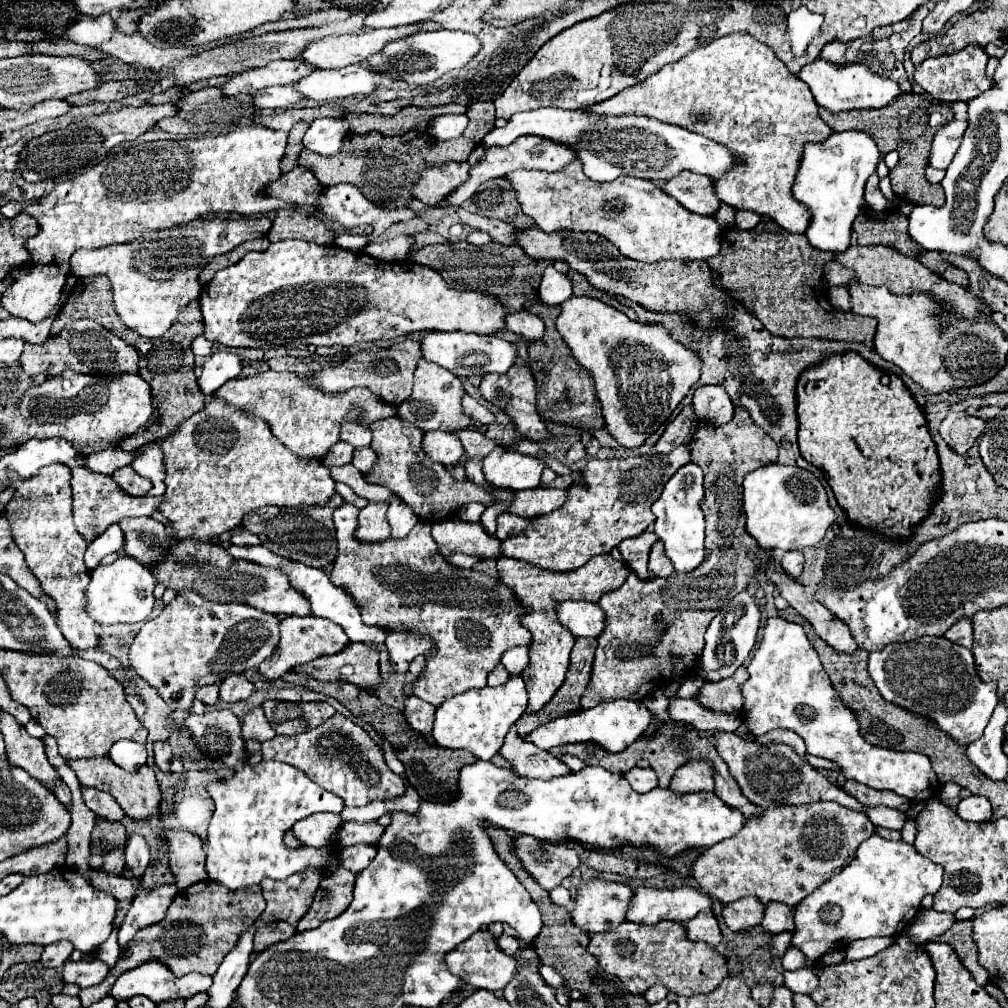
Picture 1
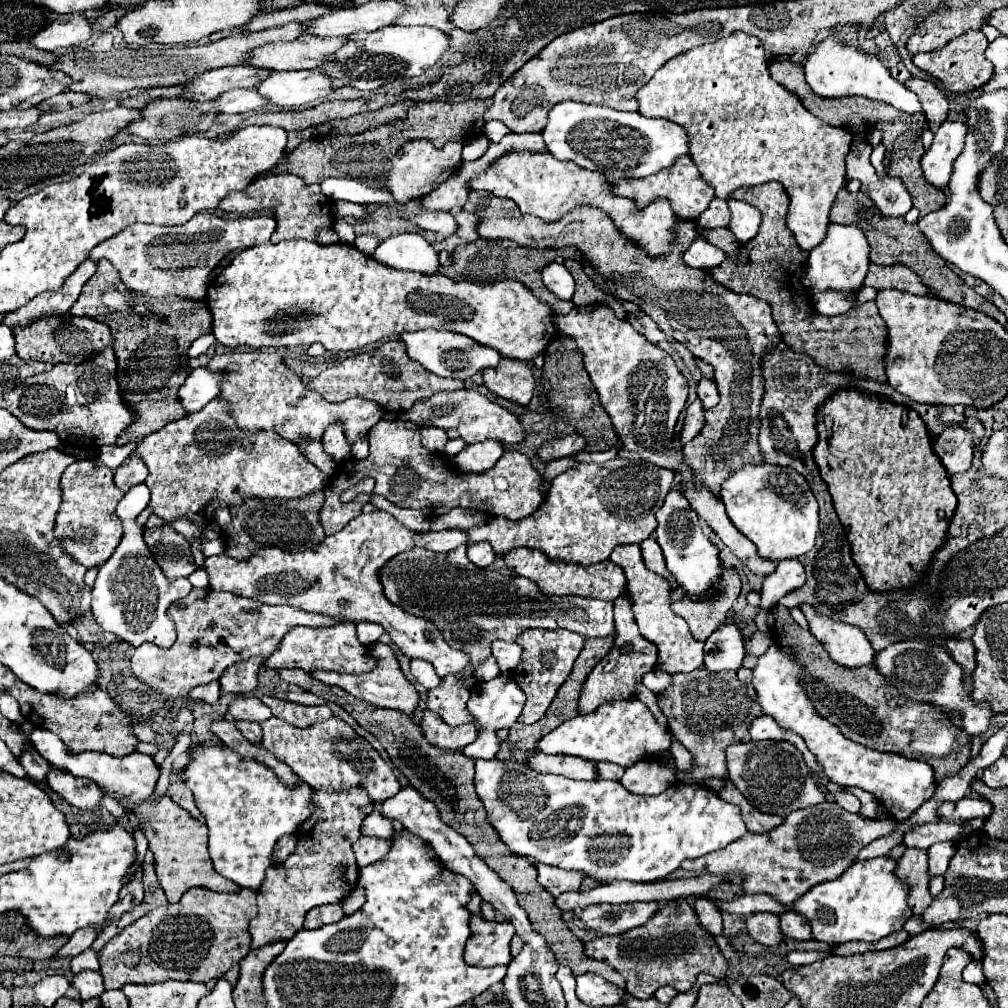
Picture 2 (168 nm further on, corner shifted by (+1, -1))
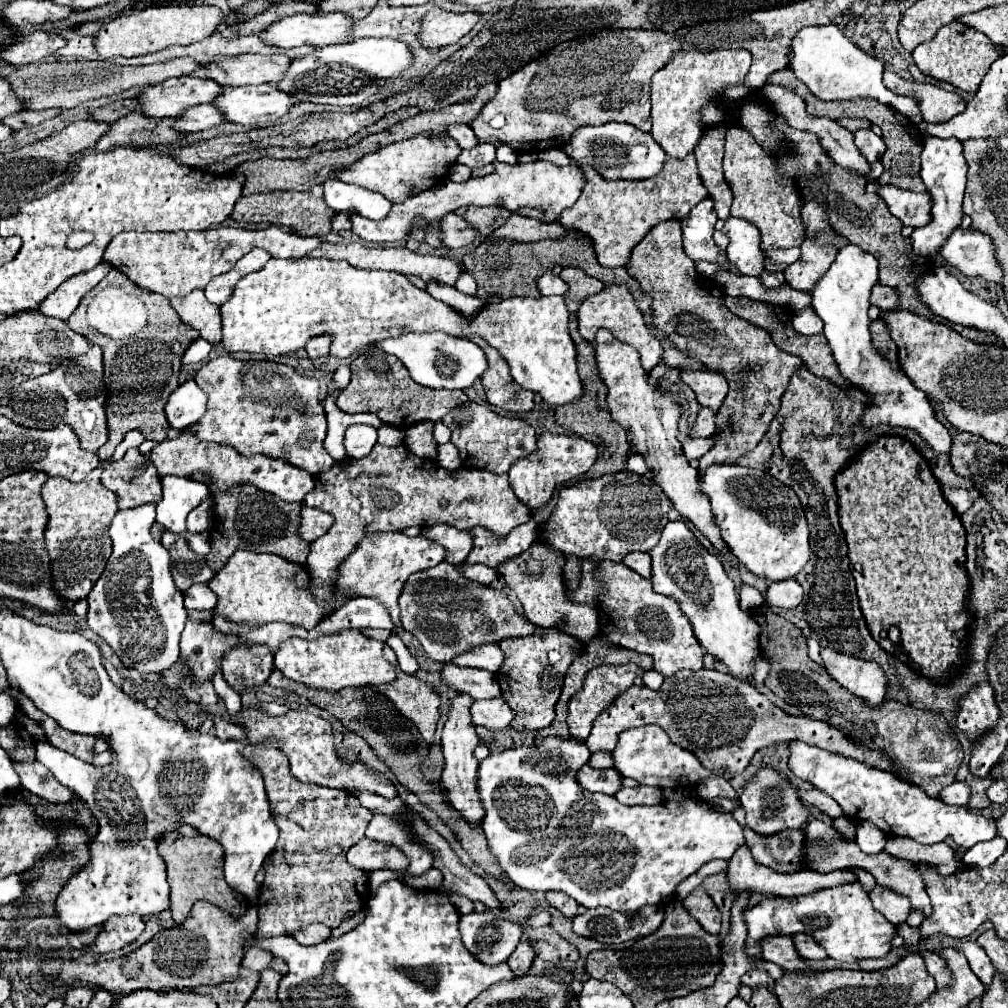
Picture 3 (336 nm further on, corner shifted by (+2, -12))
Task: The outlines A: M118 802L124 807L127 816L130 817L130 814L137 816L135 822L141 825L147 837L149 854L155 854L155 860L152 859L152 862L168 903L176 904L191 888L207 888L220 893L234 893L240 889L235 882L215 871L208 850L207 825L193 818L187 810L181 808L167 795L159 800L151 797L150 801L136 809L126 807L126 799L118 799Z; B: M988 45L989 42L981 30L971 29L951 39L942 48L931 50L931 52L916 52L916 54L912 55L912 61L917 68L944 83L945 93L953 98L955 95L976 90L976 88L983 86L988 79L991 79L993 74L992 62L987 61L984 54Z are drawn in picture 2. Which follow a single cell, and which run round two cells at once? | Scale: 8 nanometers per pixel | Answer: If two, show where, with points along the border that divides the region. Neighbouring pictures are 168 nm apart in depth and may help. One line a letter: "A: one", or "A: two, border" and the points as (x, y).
A: one
B: one

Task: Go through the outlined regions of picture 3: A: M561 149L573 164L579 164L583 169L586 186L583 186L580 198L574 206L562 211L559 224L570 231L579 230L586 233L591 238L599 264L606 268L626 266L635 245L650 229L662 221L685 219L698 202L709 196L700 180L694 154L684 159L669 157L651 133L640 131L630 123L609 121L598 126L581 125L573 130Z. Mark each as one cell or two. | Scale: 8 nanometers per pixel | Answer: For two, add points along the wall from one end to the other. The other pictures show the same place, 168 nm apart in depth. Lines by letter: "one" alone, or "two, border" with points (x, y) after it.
A: two, border (668, 156), (661, 169), (654, 176), (642, 180), (608, 179), (589, 164), (579, 165)

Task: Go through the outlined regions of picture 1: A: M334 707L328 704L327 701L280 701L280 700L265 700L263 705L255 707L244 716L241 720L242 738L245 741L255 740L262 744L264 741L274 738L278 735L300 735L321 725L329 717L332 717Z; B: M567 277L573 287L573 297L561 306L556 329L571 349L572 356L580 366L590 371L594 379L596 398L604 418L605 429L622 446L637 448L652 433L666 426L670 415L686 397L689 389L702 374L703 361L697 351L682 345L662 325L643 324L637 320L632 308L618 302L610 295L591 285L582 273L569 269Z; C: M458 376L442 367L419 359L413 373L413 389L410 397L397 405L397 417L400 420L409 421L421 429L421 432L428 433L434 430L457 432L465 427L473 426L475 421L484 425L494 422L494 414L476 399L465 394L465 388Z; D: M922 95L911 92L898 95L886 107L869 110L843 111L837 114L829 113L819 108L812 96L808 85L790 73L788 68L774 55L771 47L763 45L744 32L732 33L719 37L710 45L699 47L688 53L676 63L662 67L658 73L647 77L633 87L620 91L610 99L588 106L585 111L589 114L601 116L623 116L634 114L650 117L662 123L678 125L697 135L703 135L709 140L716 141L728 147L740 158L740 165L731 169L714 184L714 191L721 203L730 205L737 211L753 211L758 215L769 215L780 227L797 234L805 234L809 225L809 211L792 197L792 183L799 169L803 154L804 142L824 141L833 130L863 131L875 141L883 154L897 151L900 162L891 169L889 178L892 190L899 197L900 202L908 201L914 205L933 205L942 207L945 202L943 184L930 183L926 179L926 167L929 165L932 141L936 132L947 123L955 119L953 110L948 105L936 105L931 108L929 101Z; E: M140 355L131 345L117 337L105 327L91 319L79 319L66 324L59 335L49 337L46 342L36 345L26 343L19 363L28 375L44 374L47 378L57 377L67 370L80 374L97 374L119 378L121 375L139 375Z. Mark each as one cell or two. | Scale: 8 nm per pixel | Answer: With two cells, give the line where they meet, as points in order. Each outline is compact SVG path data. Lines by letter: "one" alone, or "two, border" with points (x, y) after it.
A: two, border (261, 705), (267, 723), (276, 733)
B: two, border (573, 296), (587, 295), (599, 298), (636, 320)
C: two, border (465, 394), (460, 399), (462, 410), (467, 416), (475, 420)
D: two, border (819, 108), (819, 116), (833, 129)
E: one

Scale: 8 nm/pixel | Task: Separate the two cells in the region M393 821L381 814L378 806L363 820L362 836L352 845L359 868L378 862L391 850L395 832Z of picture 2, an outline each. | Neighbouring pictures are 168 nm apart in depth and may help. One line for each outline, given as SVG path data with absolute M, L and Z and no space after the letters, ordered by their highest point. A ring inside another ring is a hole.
M375 806L373 812L363 820L361 834L376 838L394 839L393 821L381 814L379 807Z
M362 835L352 845L355 859L359 868L369 866L386 856L392 848L392 839L376 838Z

